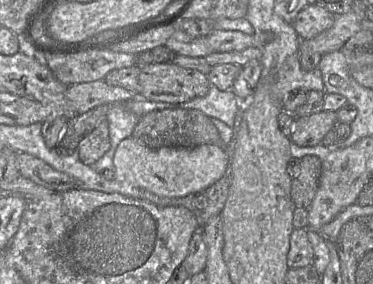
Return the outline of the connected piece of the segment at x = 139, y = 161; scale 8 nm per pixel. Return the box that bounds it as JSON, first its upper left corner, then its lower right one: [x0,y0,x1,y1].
[113,137,228,197]

